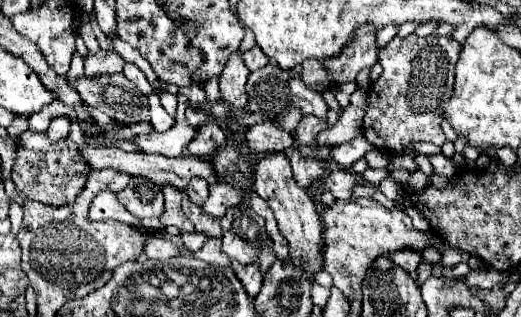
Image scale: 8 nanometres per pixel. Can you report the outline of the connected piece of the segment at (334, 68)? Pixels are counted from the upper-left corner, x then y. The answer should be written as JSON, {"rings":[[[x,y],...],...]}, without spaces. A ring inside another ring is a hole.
{"rings":[[[365,25],[357,29],[357,37],[349,43],[349,47],[343,49],[341,55],[325,59],[323,67],[329,71],[329,77],[333,83],[341,85],[347,81],[355,81],[361,69],[371,67],[377,63],[375,59],[375,31],[371,25]]]}

